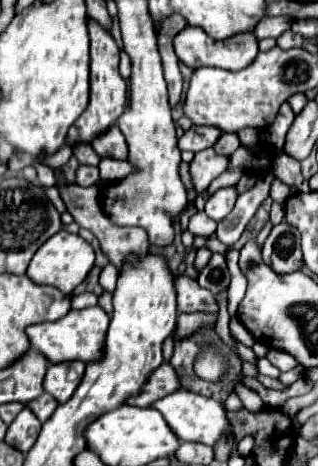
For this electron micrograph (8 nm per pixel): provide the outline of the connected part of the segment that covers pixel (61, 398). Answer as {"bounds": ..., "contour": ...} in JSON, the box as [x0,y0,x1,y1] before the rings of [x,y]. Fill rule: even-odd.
{"bounds":[43,361,85,403],"contour":[[[67,361],[63,365],[49,365],[47,375],[43,381],[43,389],[55,397],[57,403],[69,401],[69,397],[75,393],[77,385],[83,379],[85,365],[83,361]]]}

